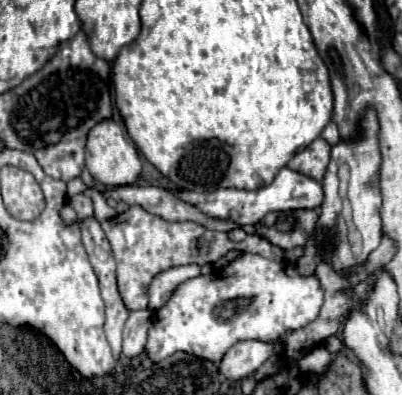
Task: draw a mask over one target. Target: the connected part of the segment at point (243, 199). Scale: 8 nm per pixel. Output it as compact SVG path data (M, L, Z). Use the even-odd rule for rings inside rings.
M283 167L271 185L259 187L255 191L245 189L217 189L211 193L199 193L189 189L177 189L173 195L193 207L197 207L201 213L213 219L229 219L237 225L257 225L267 213L271 211L291 211L291 209L317 209L323 199L321 185L315 179L309 179L303 173L297 173L289 167Z

